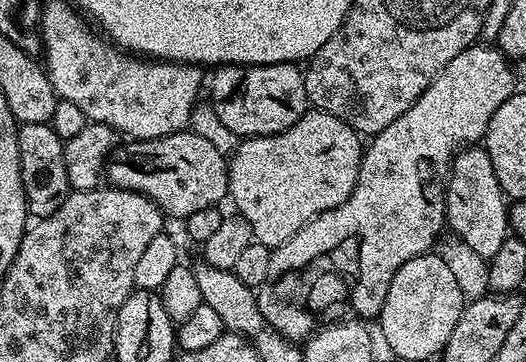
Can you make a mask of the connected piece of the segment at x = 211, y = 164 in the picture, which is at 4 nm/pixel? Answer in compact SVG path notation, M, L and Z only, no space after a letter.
M189 130L176 134L168 134L164 138L155 140L130 140L126 145L115 147L112 155L107 159L104 176L115 188L124 191L138 192L146 196L167 217L179 216L185 218L196 214L196 210L204 210L221 205L228 196L228 174L226 169L228 160L225 155L216 150L212 143L200 138Z

